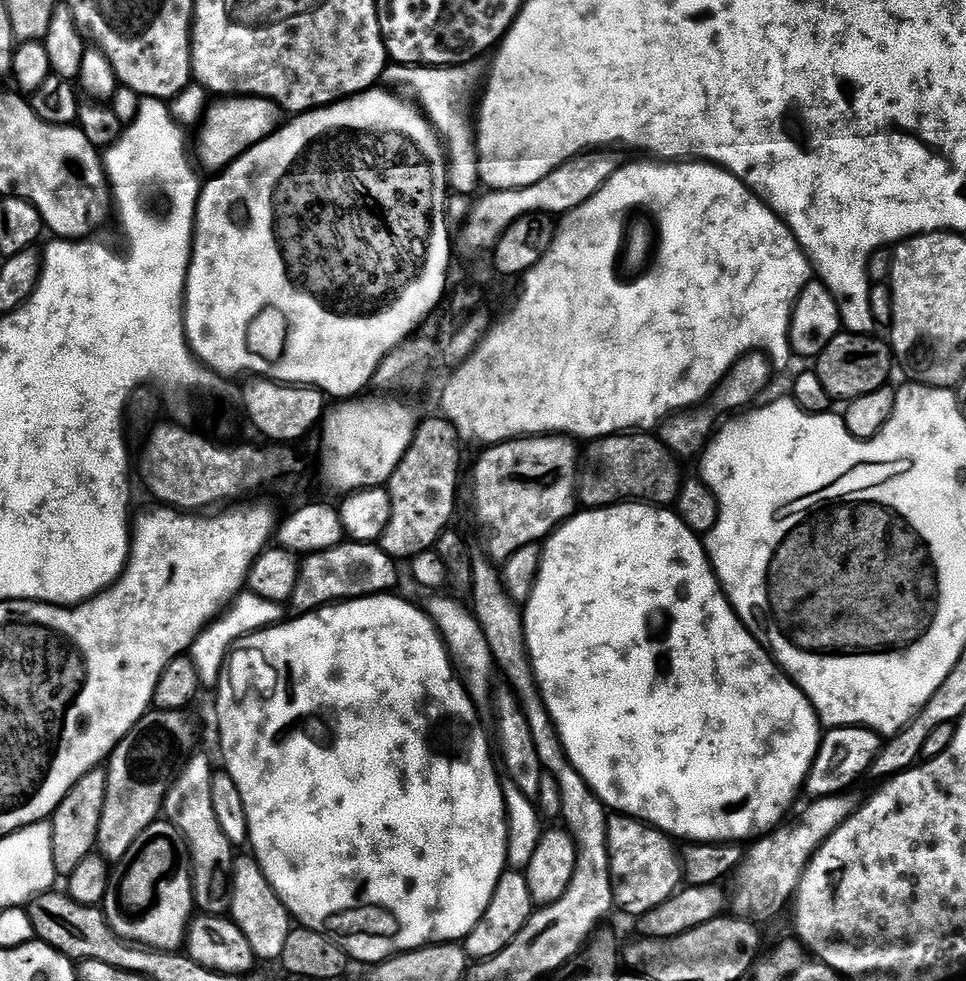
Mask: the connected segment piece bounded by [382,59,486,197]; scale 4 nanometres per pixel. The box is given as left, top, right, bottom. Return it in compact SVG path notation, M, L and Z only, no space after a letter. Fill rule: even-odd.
M479 59L455 65L397 65L384 70L383 81L390 86L402 84L412 93L420 110L439 133L448 162L449 187L453 193L472 196L480 188L479 164L476 156L475 117L473 112L479 90L485 79L485 67Z

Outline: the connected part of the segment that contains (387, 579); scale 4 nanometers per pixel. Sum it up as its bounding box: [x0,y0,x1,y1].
[290,542,397,613]

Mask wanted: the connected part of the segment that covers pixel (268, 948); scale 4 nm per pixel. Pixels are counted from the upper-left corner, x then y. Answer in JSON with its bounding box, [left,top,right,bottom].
[230,856,294,961]

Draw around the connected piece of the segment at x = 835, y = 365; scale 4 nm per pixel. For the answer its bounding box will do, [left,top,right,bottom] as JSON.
[814,334,894,402]

